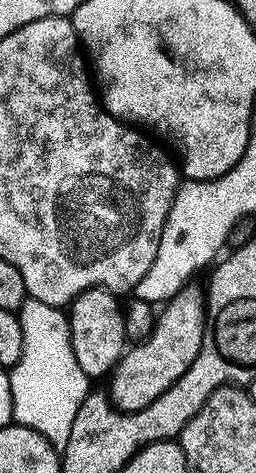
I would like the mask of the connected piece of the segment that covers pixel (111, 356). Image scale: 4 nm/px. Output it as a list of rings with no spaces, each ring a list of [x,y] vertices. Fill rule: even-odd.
[[[91,289],[82,294],[70,306],[70,324],[72,327],[72,346],[78,359],[78,367],[89,379],[107,378],[126,352],[129,344],[128,324],[124,322],[125,306],[120,305],[121,298],[105,289]]]

